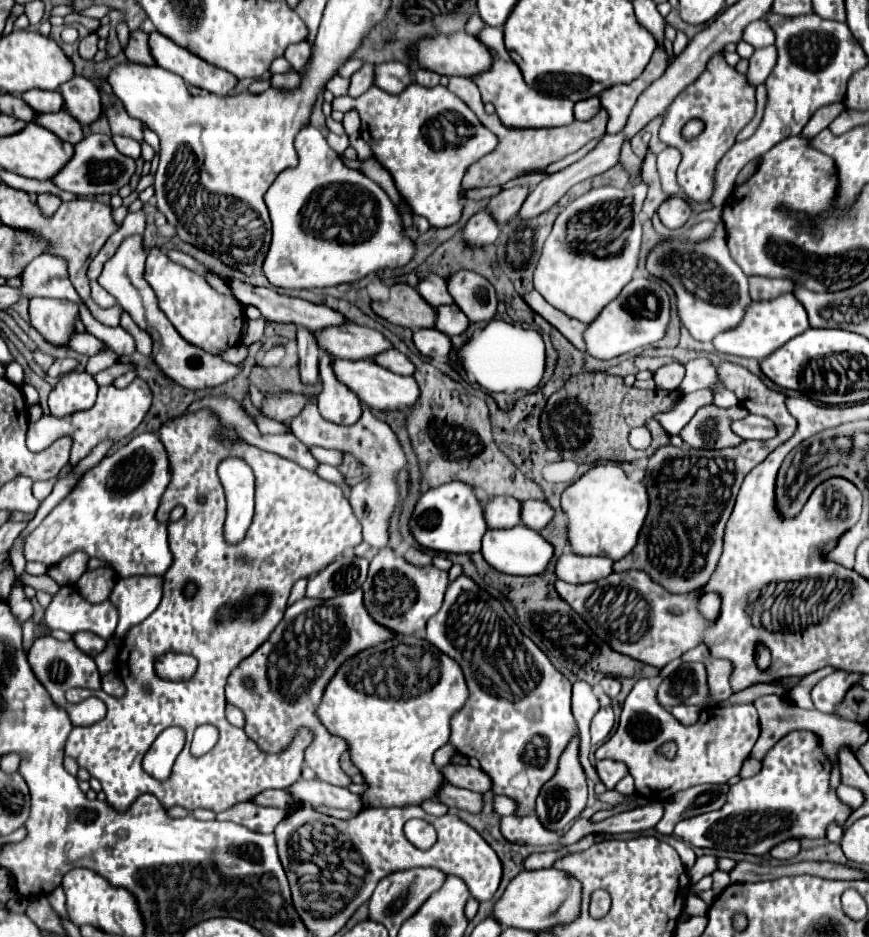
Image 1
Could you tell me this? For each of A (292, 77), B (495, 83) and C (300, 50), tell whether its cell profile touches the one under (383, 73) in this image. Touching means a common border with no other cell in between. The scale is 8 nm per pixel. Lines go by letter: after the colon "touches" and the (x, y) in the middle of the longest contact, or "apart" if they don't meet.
A: apart
B: apart
C: apart

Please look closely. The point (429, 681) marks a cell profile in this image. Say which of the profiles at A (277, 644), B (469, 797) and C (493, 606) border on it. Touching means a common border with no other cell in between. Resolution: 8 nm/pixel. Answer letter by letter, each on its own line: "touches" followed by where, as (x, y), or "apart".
A: touches (327, 684)
B: touches (438, 789)
C: touches (462, 674)

